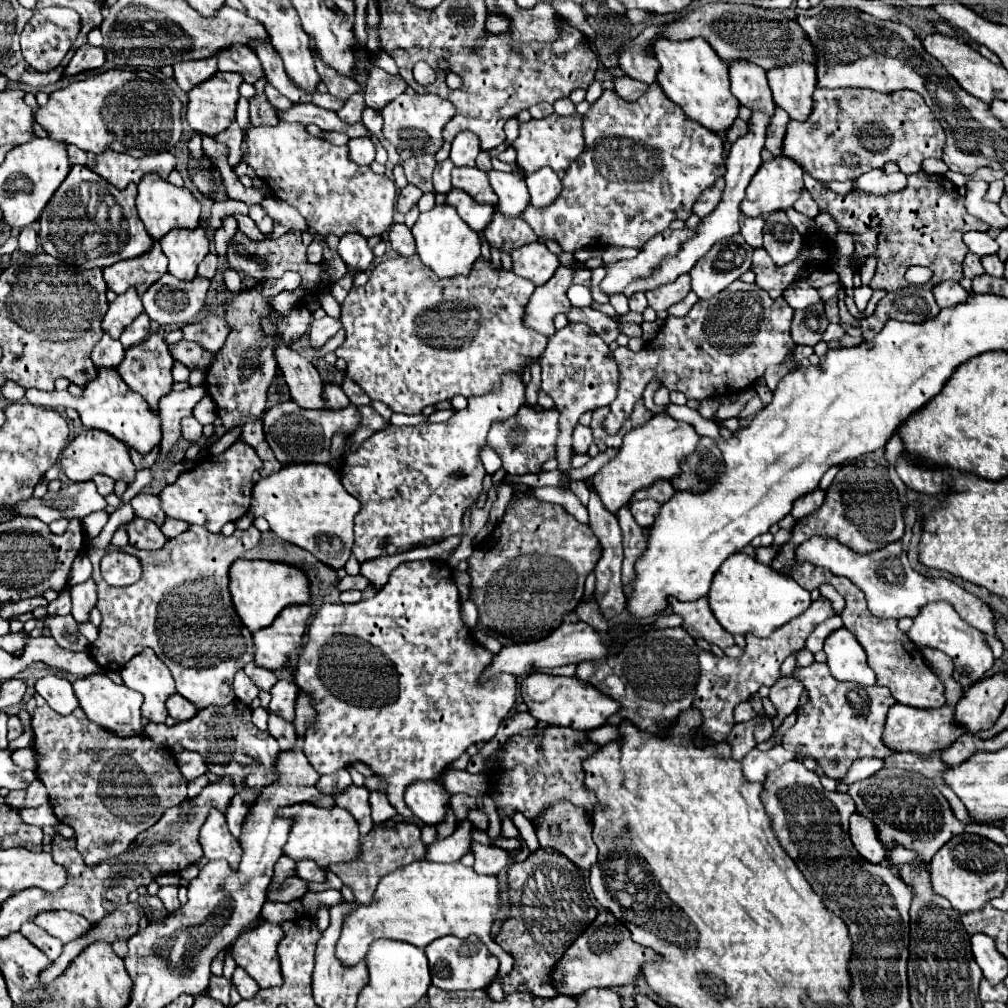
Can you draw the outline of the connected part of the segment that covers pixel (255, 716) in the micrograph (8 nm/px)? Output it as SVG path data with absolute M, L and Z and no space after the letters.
M262 707L254 709L254 711L252 711L252 721L254 721L254 725L256 725L258 729L266 731L266 729L268 729L268 709L262 709Z

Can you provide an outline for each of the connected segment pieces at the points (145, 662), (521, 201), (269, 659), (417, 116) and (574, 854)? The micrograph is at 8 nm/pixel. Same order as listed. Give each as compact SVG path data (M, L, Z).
M144 649L120 669L120 675L126 687L144 695L142 717L154 723L164 723L168 717L166 699L176 693L176 687L168 667L156 657L156 653Z
M490 171L488 177L490 185L500 197L498 211L510 219L520 217L530 205L530 193L524 183L524 177L518 173L500 173L500 171Z
M288 605L266 629L254 633L256 655L254 663L270 671L278 671L288 661L288 655L302 645L310 605Z
M400 95L398 99L394 99L394 103L388 103L382 111L384 117L384 127L382 127L382 135L398 149L402 159L410 159L410 157L418 157L424 153L436 153L444 139L442 139L442 129L444 125L456 115L454 107L450 105L450 101L436 97L436 95Z
M556 803L554 807L550 807L550 811L546 811L546 815L542 815L542 825L540 823L534 825L540 839L540 847L558 849L580 869L590 869L596 863L598 849L594 847L592 841L592 825L588 821L588 815L580 807L574 807L572 803Z

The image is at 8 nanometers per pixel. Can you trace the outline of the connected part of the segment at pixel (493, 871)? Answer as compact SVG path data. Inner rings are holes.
M472 843L474 847L474 871L480 875L498 875L502 869L506 869L510 865L512 855L504 849L498 847L486 847L480 843Z

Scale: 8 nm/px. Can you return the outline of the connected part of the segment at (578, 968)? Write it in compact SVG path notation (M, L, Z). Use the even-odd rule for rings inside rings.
M602 911L596 921L564 951L562 959L554 965L550 973L550 985L562 995L580 995L592 987L620 987L628 985L640 975L640 967L646 961L654 961L658 955L654 951L634 943L630 931L614 919L608 911Z

